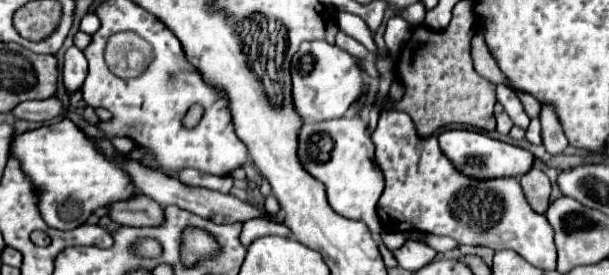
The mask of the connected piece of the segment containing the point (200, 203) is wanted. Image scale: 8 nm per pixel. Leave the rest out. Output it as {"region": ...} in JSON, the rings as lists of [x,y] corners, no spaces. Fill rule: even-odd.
{"region":[[[130,159],[130,163],[126,163],[126,171],[130,171],[130,181],[134,181],[134,185],[144,193],[148,195],[150,199],[154,199],[156,203],[160,203],[162,207],[164,205],[178,205],[190,213],[196,213],[200,217],[206,217],[206,219],[212,219],[214,223],[236,223],[236,221],[248,221],[252,217],[258,217],[258,215],[264,215],[262,211],[250,207],[248,203],[232,197],[232,195],[224,195],[224,193],[218,193],[218,191],[210,191],[210,189],[202,189],[202,187],[186,187],[184,183],[180,183],[178,179],[158,171],[158,169],[152,169],[152,167],[146,167],[142,165],[140,161],[134,161]]]}

